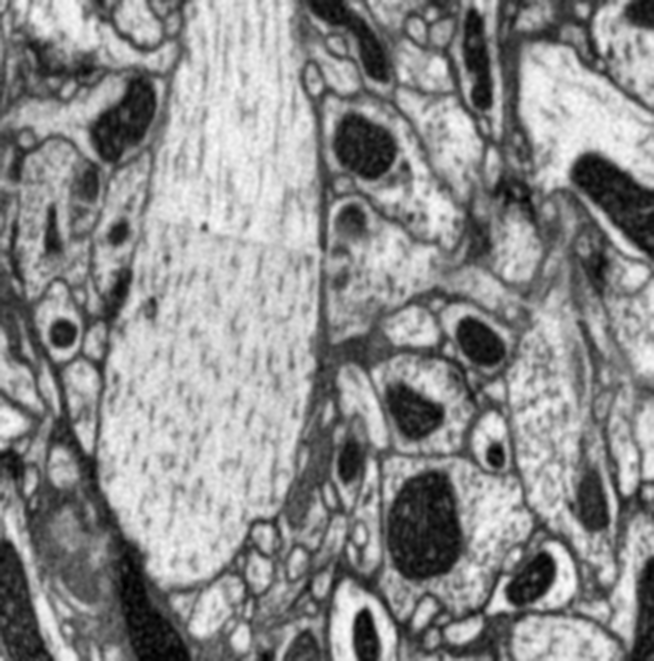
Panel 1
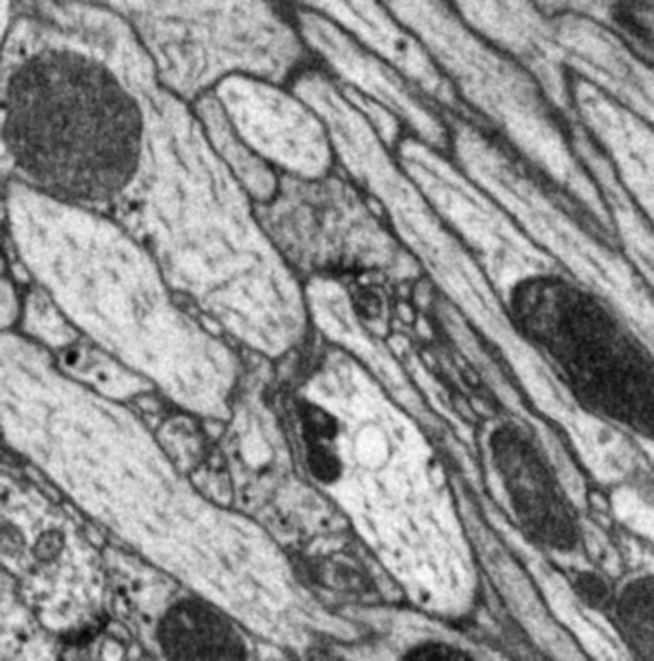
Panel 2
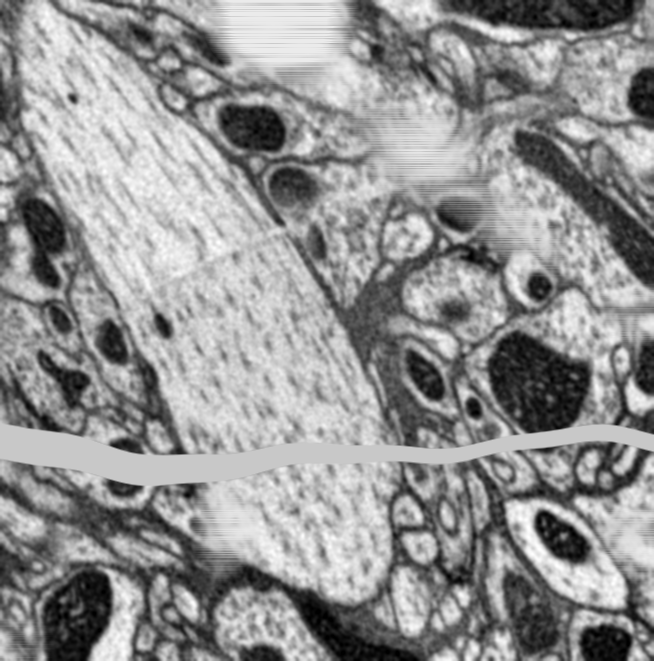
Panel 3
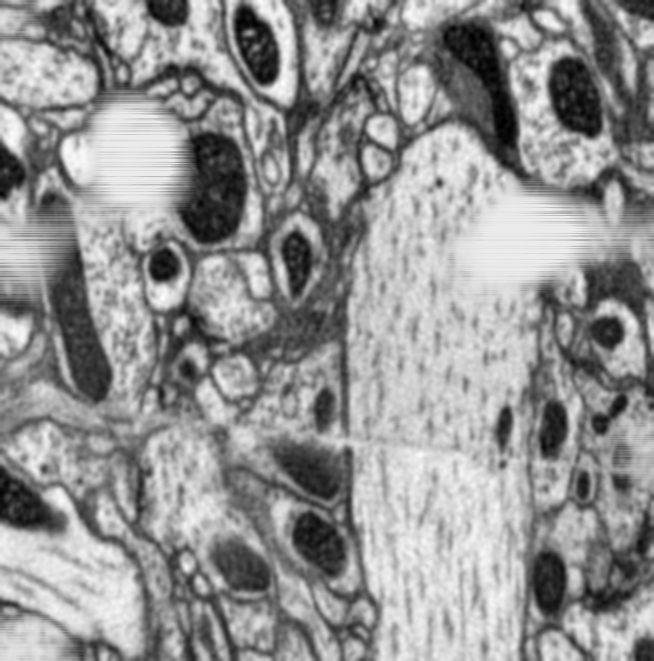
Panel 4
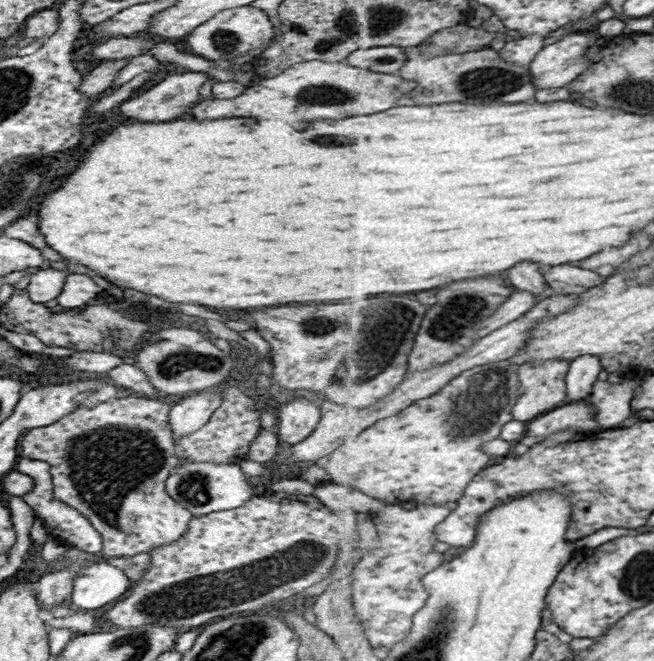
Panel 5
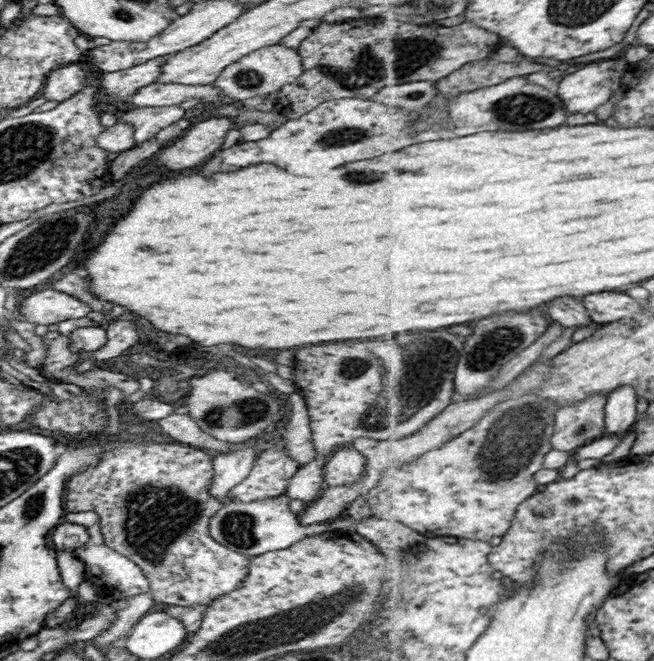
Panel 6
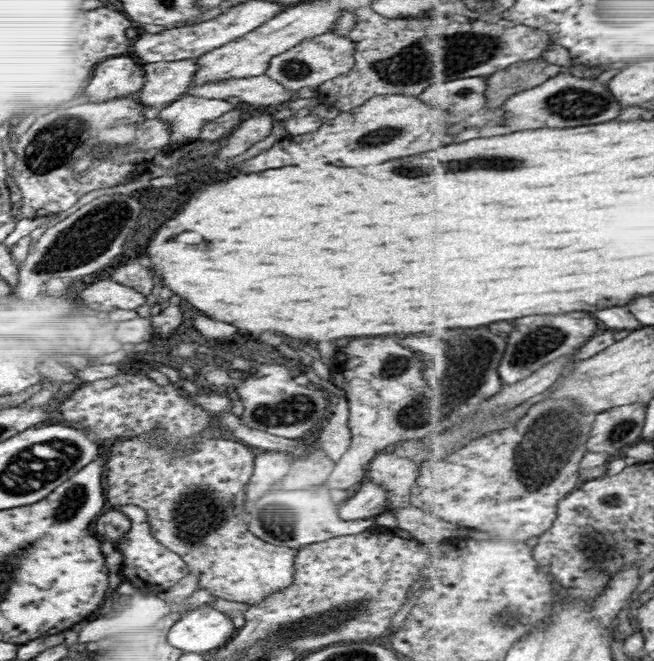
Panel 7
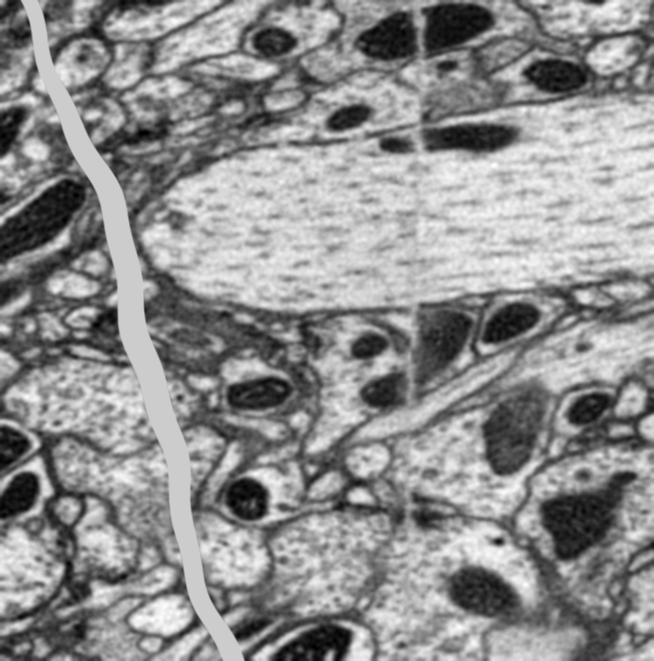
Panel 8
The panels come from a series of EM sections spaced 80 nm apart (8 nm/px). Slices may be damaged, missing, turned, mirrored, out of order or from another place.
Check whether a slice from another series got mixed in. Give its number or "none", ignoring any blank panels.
2

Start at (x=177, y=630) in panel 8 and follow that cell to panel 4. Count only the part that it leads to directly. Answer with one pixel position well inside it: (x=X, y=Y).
(x=82, y=154)

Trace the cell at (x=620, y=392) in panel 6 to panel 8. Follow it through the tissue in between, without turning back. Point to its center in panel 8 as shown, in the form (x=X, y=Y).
(x=636, y=397)

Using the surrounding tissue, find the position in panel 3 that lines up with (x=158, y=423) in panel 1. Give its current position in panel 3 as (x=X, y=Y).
(x=257, y=489)

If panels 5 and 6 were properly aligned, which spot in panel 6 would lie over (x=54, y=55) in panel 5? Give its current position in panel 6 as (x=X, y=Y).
(x=81, y=106)

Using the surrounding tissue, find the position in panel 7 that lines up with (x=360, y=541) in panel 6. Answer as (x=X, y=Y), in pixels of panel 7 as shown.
(x=401, y=536)

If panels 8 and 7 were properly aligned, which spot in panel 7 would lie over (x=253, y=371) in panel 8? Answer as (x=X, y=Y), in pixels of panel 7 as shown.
(x=283, y=392)

